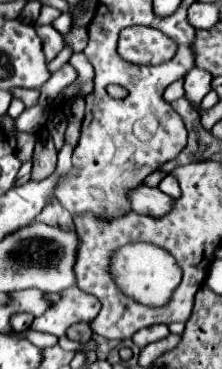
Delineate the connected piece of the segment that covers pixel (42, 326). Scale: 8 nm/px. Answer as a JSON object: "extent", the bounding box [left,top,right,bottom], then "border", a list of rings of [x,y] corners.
{"extent":[32,287,100,337],"border":[[[70,287],[62,291],[62,299],[56,301],[48,313],[34,319],[32,327],[34,331],[50,333],[56,337],[64,337],[66,329],[74,323],[90,323],[100,311],[100,301],[78,287]]]}

